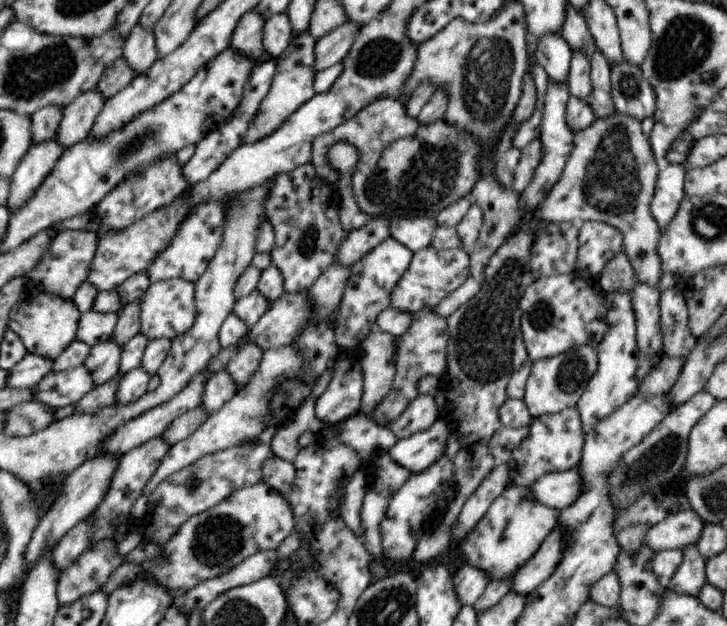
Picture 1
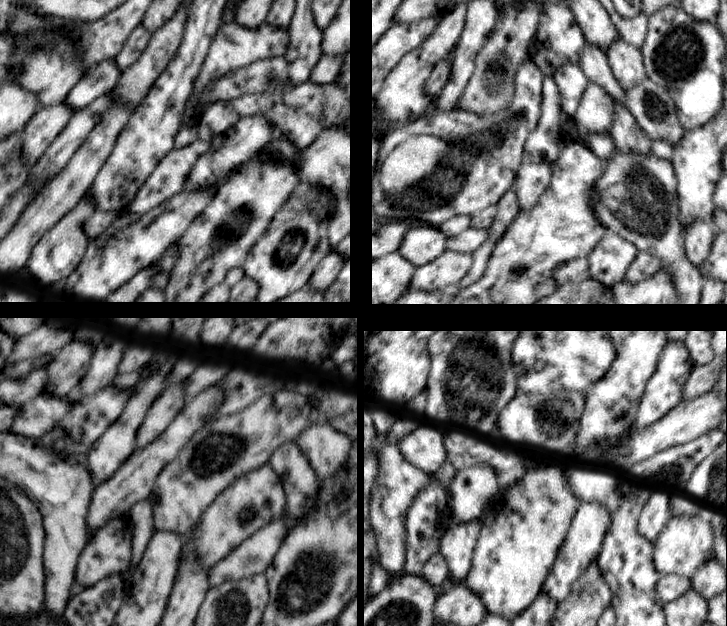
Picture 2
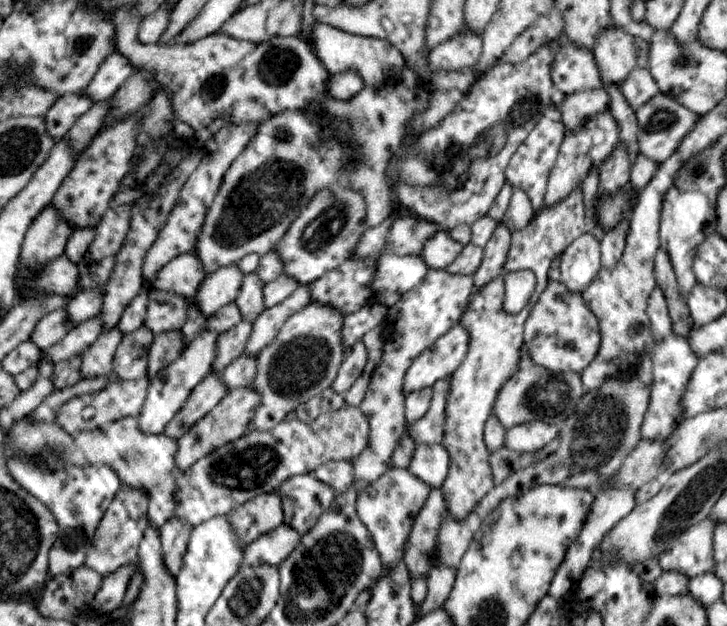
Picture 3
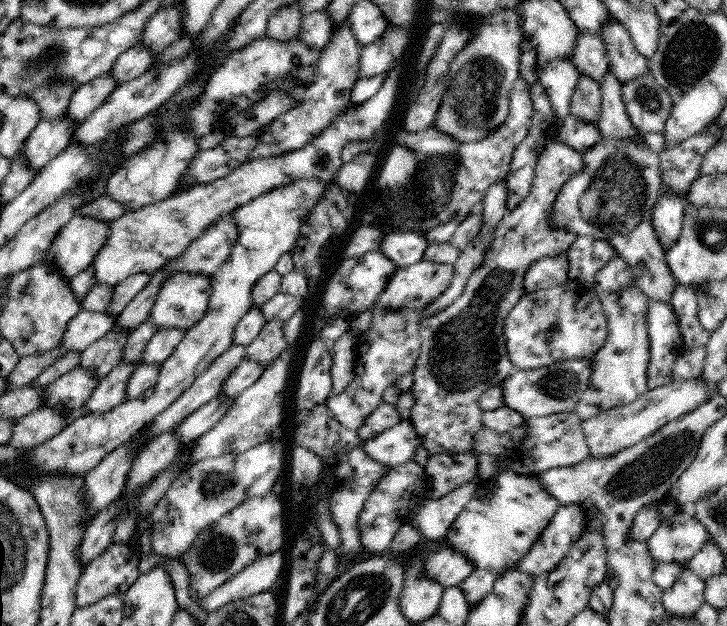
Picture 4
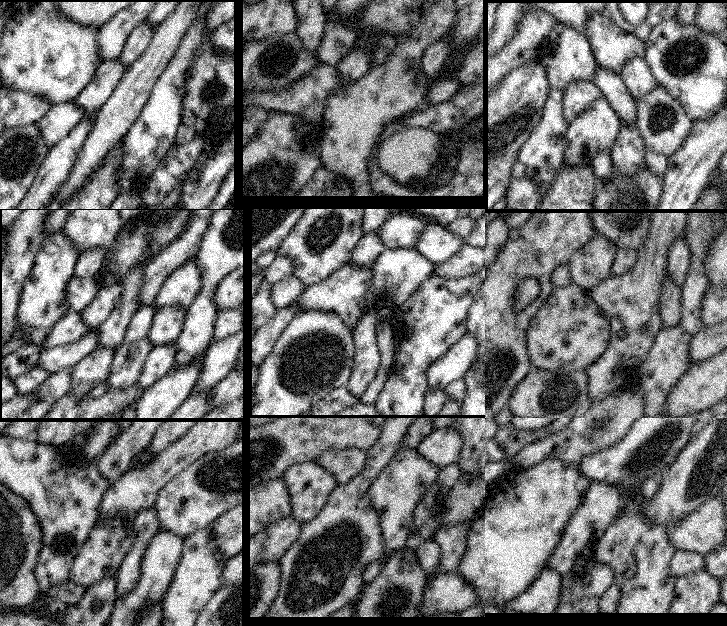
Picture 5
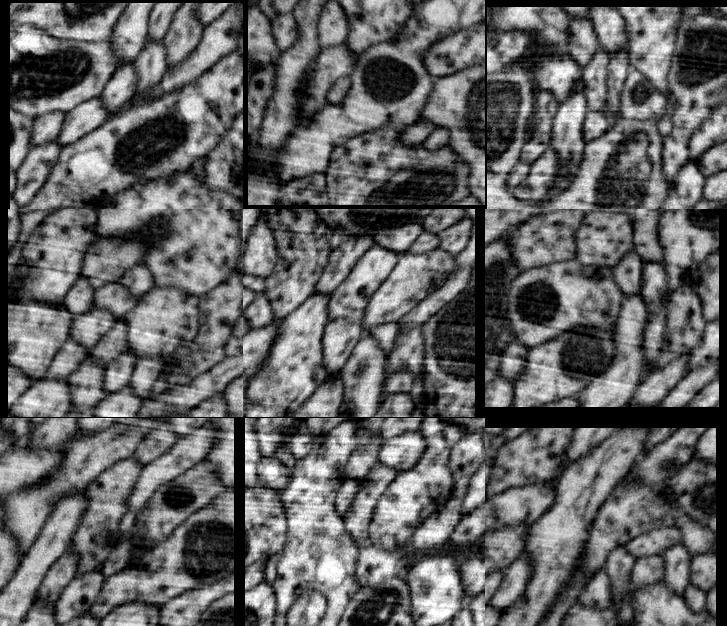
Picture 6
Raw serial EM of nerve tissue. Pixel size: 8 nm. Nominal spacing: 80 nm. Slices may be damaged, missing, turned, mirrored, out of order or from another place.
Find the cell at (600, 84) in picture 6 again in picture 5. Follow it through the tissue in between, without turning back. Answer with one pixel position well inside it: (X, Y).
(594, 132)

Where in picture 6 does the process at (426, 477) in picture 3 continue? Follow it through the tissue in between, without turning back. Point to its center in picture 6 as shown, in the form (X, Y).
(404, 453)

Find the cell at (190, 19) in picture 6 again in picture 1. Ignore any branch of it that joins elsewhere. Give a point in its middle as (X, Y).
(174, 29)

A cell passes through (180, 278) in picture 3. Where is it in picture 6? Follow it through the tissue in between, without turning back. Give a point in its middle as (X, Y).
(167, 319)

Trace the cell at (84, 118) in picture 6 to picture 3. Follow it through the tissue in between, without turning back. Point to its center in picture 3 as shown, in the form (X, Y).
(116, 70)

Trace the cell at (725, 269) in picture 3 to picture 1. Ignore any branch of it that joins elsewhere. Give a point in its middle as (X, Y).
(707, 230)

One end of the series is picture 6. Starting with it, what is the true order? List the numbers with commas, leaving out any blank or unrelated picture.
6, 1, 4, 2, 5, 3

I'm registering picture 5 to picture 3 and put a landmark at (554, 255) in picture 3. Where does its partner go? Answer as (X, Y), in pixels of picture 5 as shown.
(560, 260)

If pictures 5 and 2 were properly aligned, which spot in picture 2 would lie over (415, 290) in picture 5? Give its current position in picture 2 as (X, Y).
(401, 296)

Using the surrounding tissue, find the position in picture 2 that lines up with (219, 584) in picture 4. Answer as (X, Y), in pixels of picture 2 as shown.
(216, 564)

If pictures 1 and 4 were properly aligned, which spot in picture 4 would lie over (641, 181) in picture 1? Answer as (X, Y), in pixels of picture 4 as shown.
(640, 189)

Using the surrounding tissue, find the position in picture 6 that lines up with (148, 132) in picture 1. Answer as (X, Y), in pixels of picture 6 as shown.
(160, 130)

